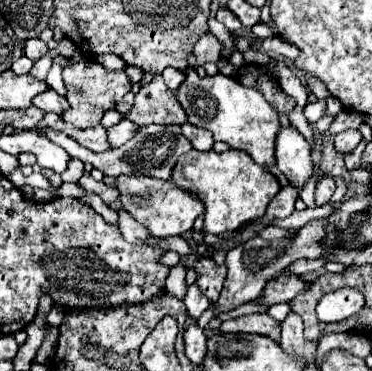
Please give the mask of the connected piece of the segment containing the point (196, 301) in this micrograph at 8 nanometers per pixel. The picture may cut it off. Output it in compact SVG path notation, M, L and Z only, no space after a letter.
M196 284L187 286L187 293L183 302L187 307L187 313L195 320L198 320L210 306L210 301L201 293Z

